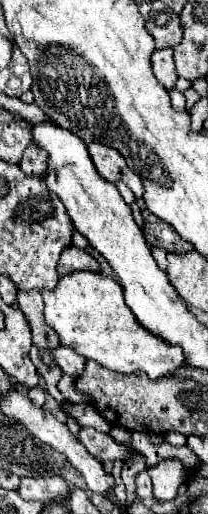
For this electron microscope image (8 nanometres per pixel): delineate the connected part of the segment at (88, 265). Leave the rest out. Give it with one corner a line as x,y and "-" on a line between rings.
69,246
69,248
65,248
61,252
59,264
57,264
57,272
59,272
59,276
65,276
65,274
77,272
77,270
99,272
99,262
91,254
87,254
85,250

